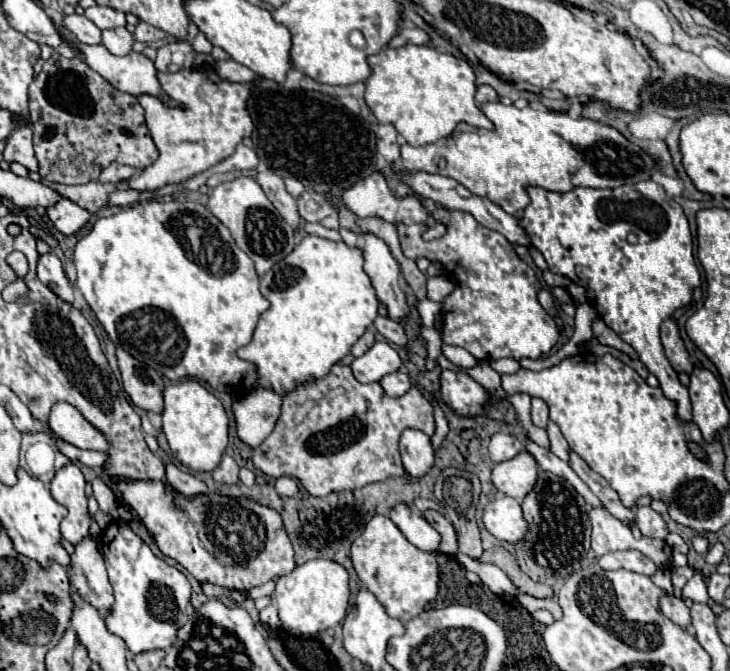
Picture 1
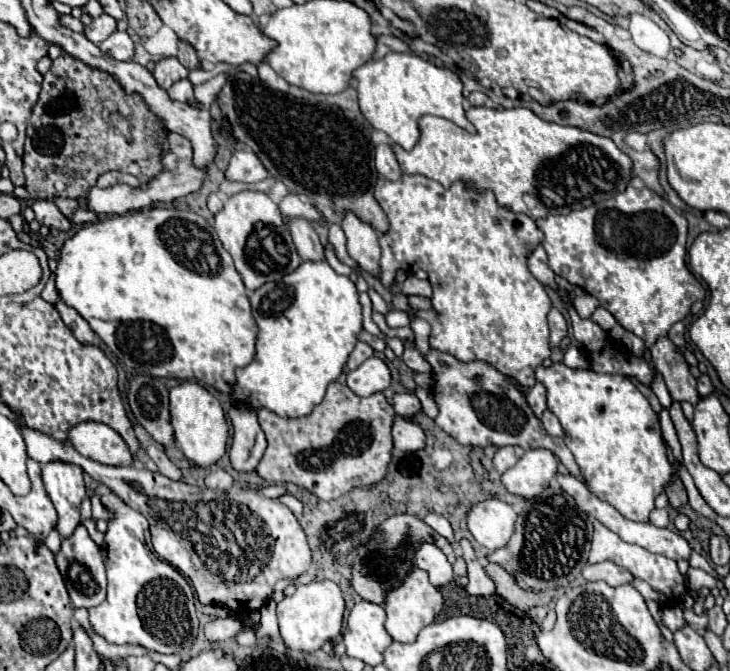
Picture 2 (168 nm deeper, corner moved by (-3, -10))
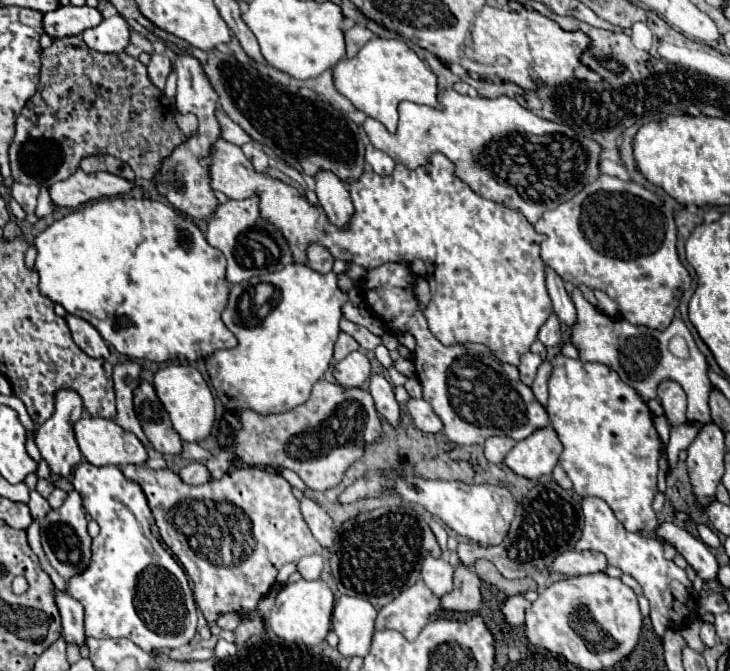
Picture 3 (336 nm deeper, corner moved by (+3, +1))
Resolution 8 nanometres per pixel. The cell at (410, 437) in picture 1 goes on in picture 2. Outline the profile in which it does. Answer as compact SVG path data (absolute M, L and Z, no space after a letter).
M402 417L396 419L392 435L394 435L394 447L398 451L420 451L422 447L426 447L426 435L422 427Z

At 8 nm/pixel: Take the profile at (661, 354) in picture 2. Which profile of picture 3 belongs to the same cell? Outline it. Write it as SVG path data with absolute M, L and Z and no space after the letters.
M664 380L658 386L658 400L662 402L664 416L672 428L686 422L686 394L680 388L680 384Z

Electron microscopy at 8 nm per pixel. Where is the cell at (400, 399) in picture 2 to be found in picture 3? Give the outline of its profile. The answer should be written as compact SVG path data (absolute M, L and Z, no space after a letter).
M410 398L408 412L410 412L418 430L422 430L426 434L440 434L442 432L442 428L444 428L442 420L436 416L436 412L432 410L432 406L426 400Z

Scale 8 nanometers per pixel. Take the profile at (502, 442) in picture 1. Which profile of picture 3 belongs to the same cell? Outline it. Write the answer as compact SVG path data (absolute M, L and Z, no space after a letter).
M494 436L494 438L488 438L486 444L484 444L484 456L494 462L494 464L500 464L504 460L504 456L514 448L514 440L508 438L508 436Z

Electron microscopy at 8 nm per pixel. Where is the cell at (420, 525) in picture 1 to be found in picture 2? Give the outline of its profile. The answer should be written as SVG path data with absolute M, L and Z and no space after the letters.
M422 543L422 547L418 547L418 551L414 553L414 563L420 569L428 571L430 583L436 587L448 585L454 579L452 565L448 563L446 555L438 547L434 547L434 543Z

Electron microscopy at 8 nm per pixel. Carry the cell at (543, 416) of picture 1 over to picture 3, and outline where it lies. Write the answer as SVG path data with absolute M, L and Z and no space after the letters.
M526 352L524 356L520 356L520 366L518 366L518 370L520 370L520 380L522 380L526 386L532 384L540 362L542 362L542 358L540 358L538 354L532 354L532 352Z

